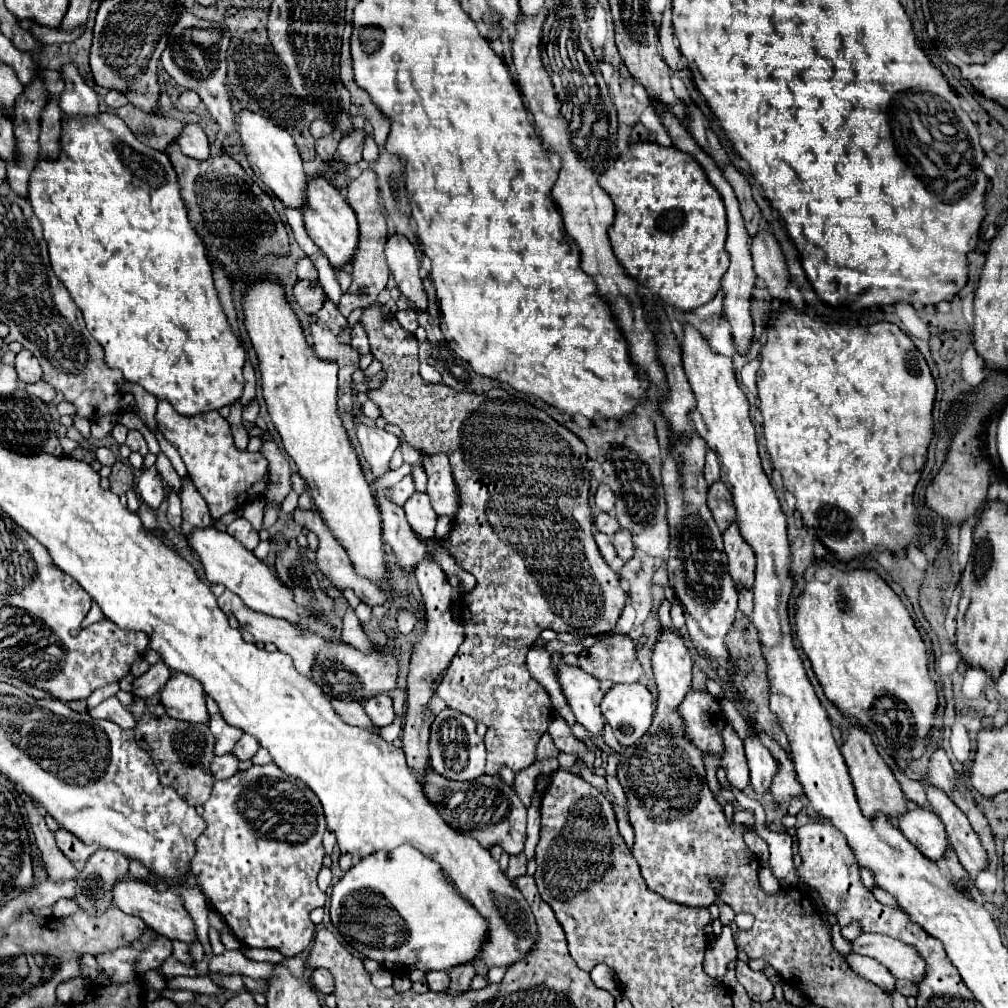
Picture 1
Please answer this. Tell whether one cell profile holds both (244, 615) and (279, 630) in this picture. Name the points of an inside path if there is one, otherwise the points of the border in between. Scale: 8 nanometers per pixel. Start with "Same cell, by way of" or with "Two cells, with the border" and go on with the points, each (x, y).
Same cell, by way of (262, 627)

